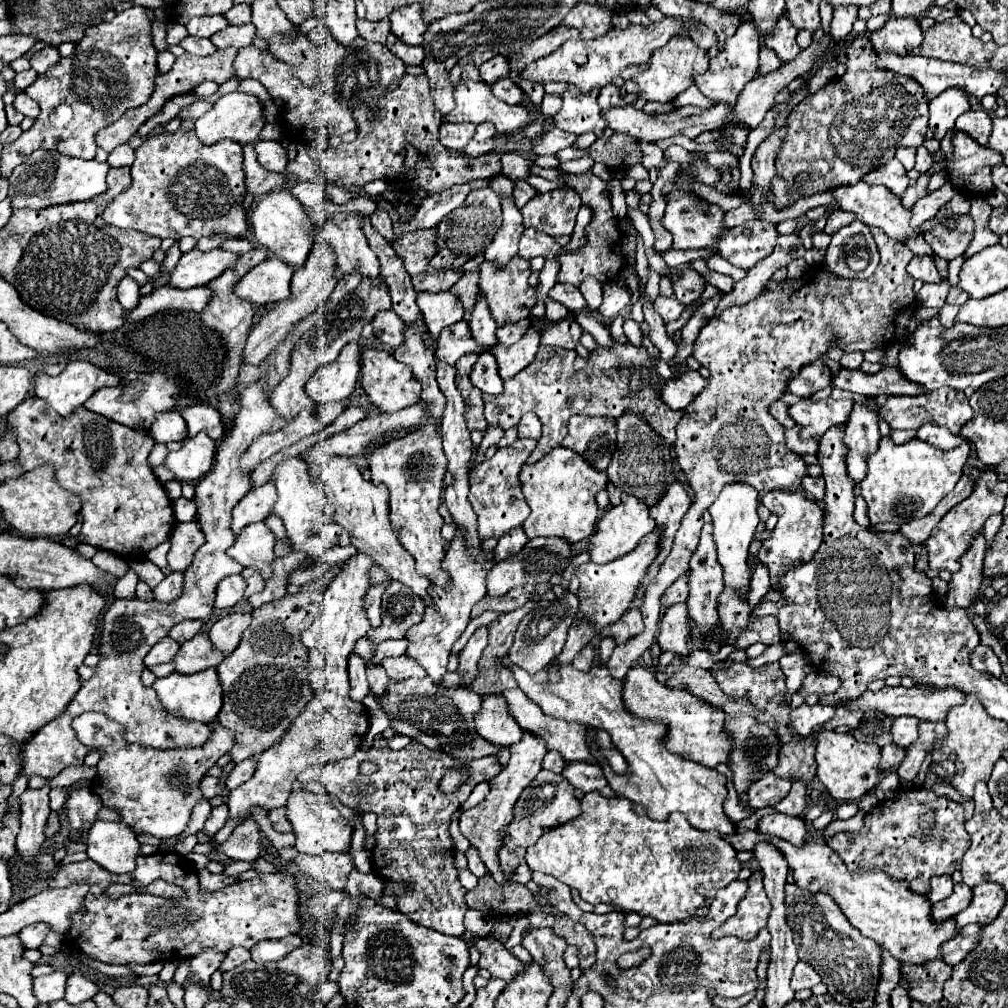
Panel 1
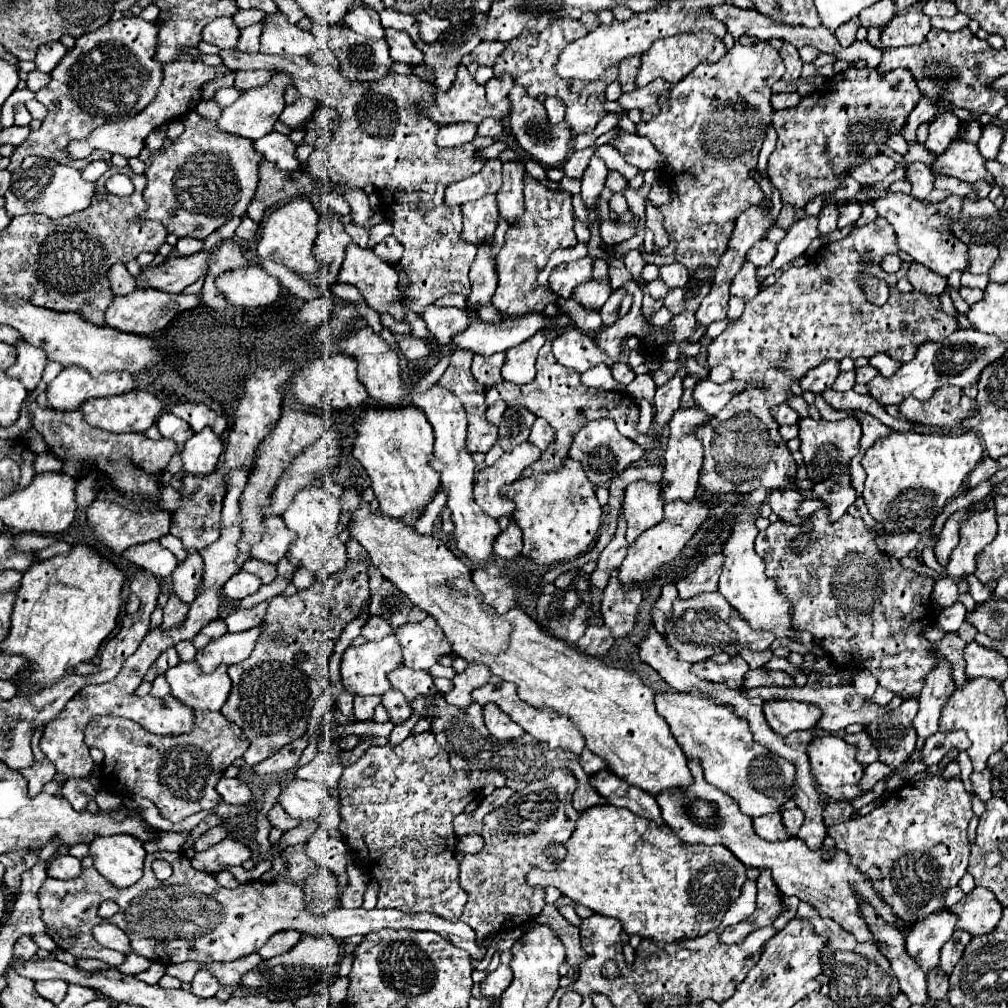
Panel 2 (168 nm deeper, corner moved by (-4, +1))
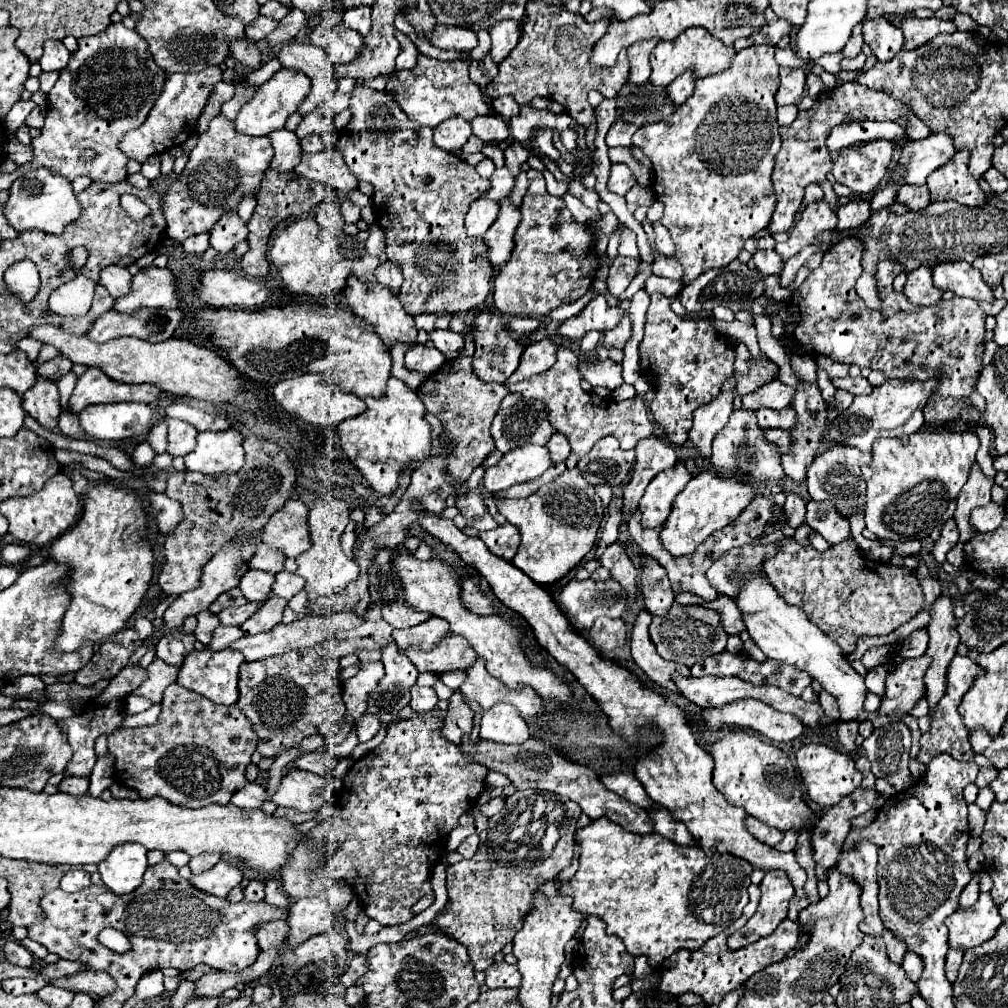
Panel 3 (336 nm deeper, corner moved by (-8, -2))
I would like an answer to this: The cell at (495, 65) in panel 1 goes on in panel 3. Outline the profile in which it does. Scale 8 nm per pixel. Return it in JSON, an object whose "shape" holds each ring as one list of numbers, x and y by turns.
{"shape":[[505,95,505,97,497,97,491,101,493,109,503,115,503,117,515,117,515,113,519,113,519,105,515,103,513,95]]}

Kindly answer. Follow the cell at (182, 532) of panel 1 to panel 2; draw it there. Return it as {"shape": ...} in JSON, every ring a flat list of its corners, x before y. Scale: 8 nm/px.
{"shape":[[197,552,187,554,185,562,179,564,173,572,173,586,175,594,181,598,181,602,191,604,195,600,195,590,197,584,201,582,203,576,203,560]]}

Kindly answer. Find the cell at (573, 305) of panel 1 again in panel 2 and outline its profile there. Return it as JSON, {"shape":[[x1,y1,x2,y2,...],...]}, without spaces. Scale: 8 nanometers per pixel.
{"shape":[[609,278,603,280,591,280,587,284,581,284,575,290,575,300,583,306,593,306,593,308,601,308,605,304,605,300,611,294,611,286,609,286]]}

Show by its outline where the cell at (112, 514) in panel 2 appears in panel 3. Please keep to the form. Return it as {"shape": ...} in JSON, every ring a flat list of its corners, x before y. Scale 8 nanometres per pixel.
{"shape":[[159,421,155,423,147,433,147,442,153,447,155,453,167,451,167,423]]}

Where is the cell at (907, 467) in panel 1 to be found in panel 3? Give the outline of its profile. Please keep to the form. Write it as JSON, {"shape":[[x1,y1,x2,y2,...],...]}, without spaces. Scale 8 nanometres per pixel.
{"shape":[[917,431,907,439,875,439,873,461,863,467,867,483,867,529,881,539,927,539,947,505,959,495,975,465,979,437,971,431]]}

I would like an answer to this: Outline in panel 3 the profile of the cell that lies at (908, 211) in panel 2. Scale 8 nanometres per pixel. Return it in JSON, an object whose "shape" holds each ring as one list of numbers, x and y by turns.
{"shape":[[943,261,933,267,933,285,943,291,953,291,959,297,991,301,993,291,981,279,979,269,967,261]]}

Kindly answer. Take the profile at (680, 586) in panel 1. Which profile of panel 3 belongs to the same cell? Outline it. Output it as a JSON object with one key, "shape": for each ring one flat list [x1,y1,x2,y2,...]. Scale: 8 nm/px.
{"shape":[[755,543,729,549,725,557,717,559,707,569,707,579,719,593,729,595,733,599,737,597,743,577,747,577,747,573,753,573,755,569,763,569,763,557,767,557,767,553,773,551,775,545,755,545]]}

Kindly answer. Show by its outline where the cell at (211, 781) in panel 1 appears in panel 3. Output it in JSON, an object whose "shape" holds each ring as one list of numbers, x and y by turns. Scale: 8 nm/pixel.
{"shape":[[247,783,243,789,233,793,231,803,241,807,241,809,255,809,255,807,261,807,265,799,267,799,267,793,265,793,265,789,261,785]]}

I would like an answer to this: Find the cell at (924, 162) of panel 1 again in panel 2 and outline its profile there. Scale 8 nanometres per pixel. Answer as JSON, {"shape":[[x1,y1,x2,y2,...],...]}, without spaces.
{"shape":[[915,162,905,170,905,180,911,182,911,196,923,200,933,190,933,174,923,162]]}

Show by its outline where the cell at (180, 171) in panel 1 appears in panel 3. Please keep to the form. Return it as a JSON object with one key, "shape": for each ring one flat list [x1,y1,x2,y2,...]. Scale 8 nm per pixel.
{"shape":[[221,115,215,117,209,123,209,129,203,135,199,135,199,143,191,151,183,173,171,177,171,181,167,185,167,191,163,195,163,215,167,219,167,235,171,239,185,241,191,235,209,233,211,227,221,219,221,215,225,215,229,211,235,211,243,197,253,197,259,191,261,181,265,177,265,169,271,163,271,157,273,157,273,149,271,149,269,137,241,135,241,133,235,131,233,121,229,121]]}

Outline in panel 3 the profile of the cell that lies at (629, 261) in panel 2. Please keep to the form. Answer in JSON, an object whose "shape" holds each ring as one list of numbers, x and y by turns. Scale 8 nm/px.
{"shape":[[623,229,621,235,621,243,619,243,619,255,631,257,631,259,639,259,639,249,635,243,635,233,631,229]]}

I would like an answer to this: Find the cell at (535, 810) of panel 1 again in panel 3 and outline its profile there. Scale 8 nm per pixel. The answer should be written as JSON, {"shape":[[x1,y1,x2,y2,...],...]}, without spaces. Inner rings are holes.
{"shape":[[517,791,505,799,505,807,497,815,489,817,489,827,479,833,481,843,477,853,471,859,461,859,457,865,447,867,449,903,435,917,435,923,447,935,451,935,467,947,475,971,485,971,491,963,495,963,495,953,499,953,509,941,513,941,515,933,523,927,523,919,533,911,533,895,537,887,543,885,547,879,553,879,561,869,571,865,575,847,573,835,579,815,579,805,575,805,569,799,545,799,539,791],[547,827,555,827,559,833,555,845,549,851,545,851,541,843]]}

